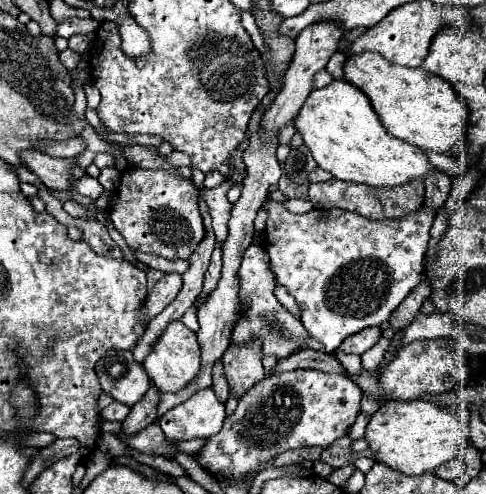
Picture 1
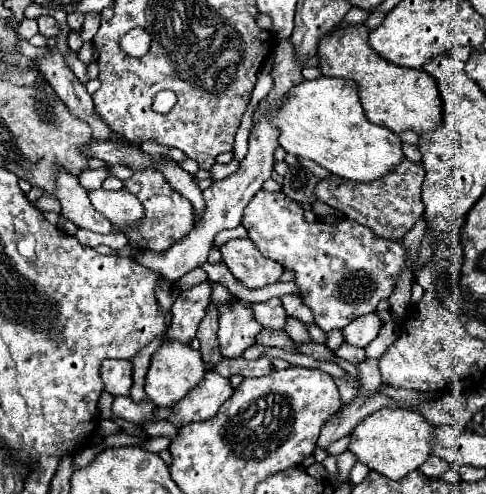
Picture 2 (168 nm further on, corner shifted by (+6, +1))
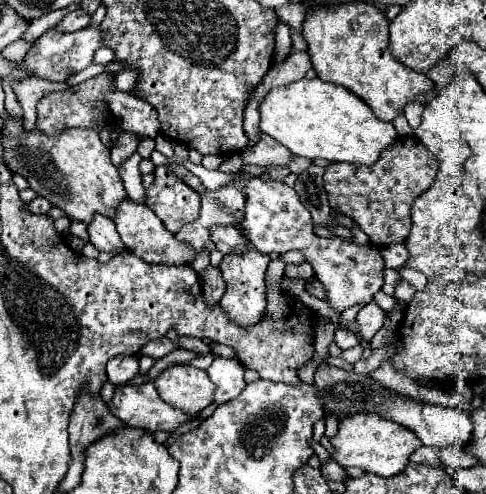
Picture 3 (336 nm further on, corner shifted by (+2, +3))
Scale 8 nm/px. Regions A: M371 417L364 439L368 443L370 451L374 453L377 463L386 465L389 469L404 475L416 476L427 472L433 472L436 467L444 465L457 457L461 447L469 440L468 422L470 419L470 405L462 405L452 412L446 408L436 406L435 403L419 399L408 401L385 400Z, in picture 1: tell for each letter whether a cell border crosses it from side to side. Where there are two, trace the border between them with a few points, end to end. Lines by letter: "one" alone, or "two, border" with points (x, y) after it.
A: one

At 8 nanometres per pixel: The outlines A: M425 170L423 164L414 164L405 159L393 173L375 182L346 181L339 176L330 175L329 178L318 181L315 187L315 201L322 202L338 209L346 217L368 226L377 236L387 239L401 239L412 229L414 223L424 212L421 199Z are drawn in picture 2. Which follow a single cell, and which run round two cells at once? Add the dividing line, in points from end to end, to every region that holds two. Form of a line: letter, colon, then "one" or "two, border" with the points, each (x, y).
A: one

